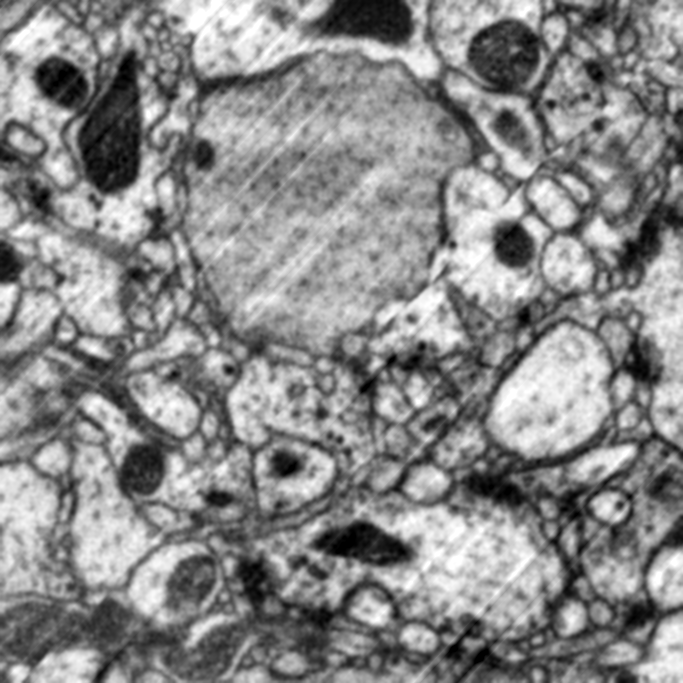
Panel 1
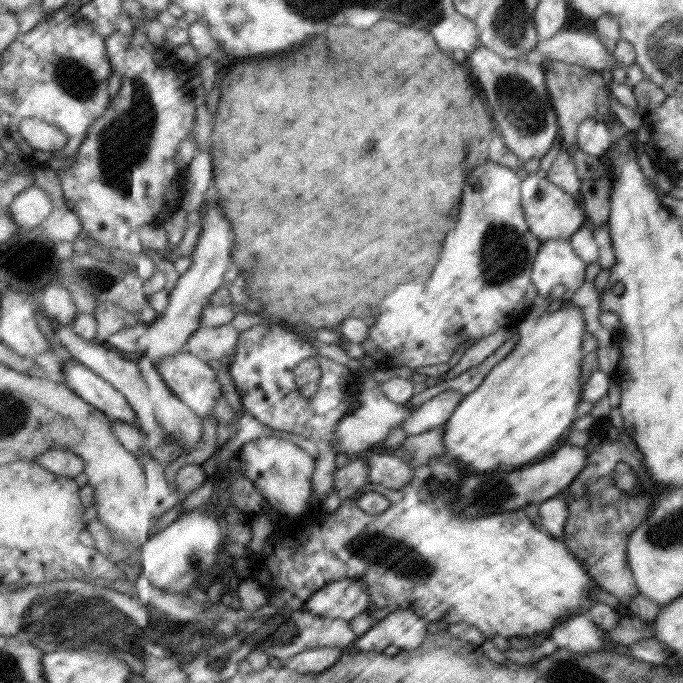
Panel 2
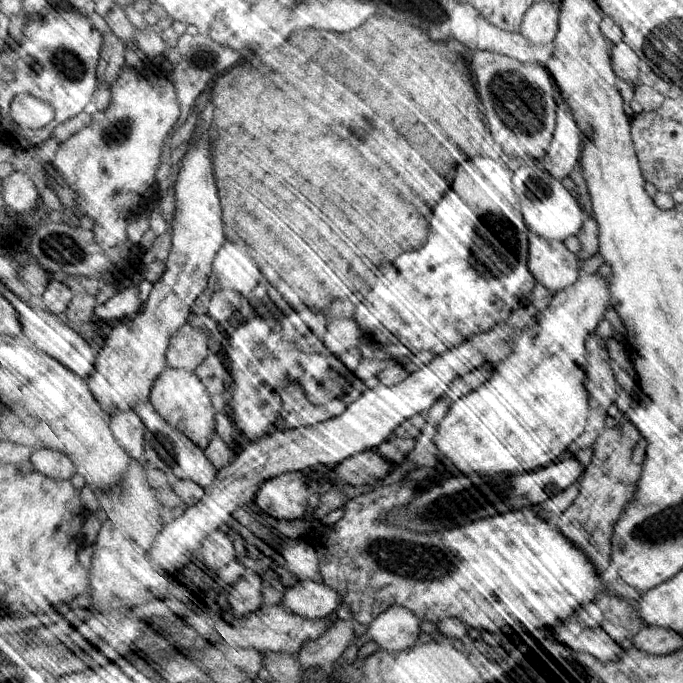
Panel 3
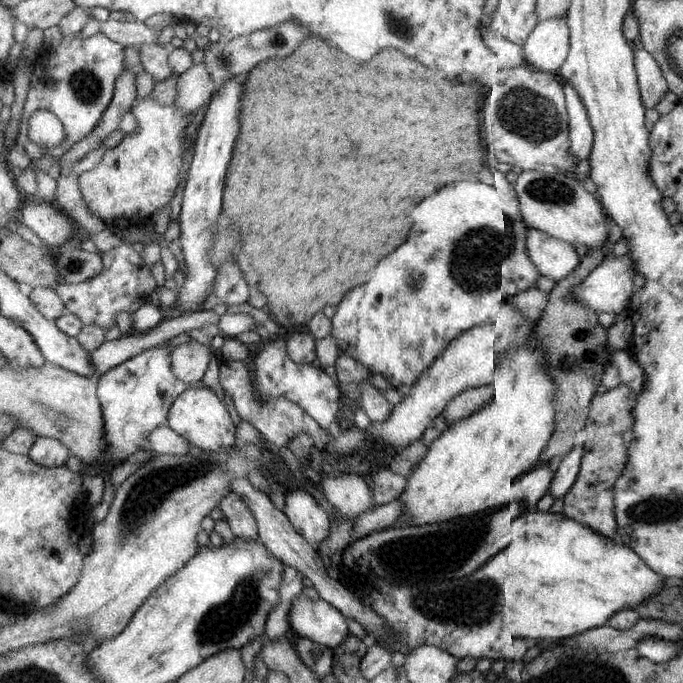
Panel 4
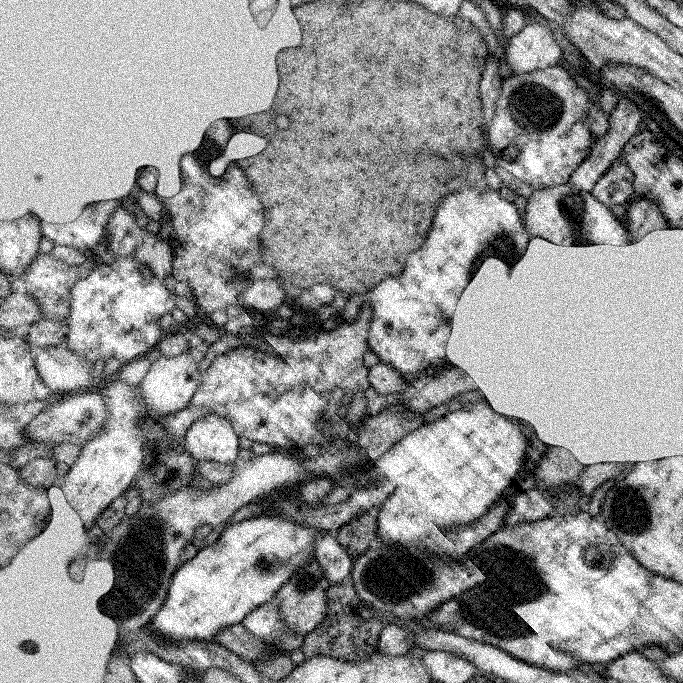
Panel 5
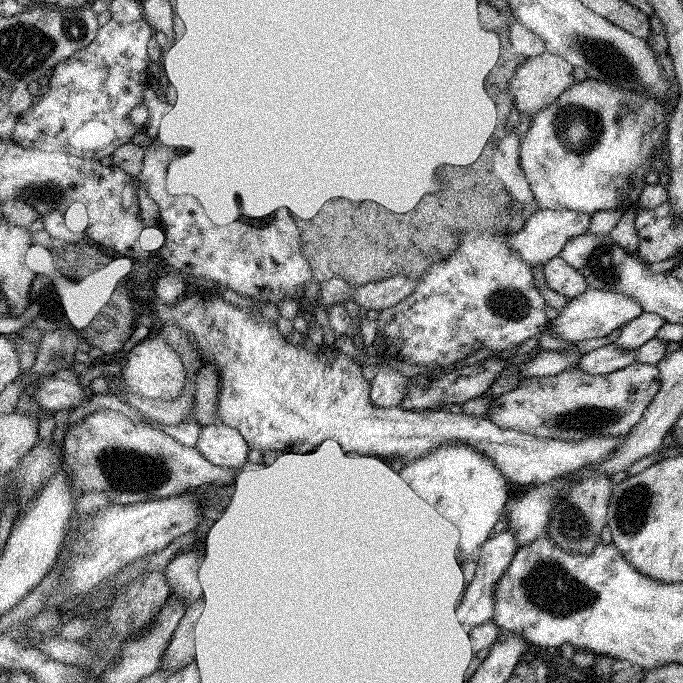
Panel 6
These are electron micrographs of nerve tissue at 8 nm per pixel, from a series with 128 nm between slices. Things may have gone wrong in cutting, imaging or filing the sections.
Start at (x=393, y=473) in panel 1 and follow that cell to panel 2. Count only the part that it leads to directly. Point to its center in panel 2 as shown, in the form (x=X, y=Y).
(x=349, y=479)

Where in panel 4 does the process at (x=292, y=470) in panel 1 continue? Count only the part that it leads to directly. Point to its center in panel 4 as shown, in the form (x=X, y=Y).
(x=307, y=515)

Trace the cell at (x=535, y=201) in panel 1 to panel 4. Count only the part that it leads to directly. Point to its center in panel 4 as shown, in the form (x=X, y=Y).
(x=559, y=207)

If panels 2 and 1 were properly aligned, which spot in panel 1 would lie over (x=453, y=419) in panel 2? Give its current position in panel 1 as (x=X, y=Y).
(x=476, y=415)

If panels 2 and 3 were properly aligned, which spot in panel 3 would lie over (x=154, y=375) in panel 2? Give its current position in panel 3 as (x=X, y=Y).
(x=135, y=378)

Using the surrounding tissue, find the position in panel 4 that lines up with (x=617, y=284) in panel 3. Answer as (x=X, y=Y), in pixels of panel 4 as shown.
(x=625, y=281)

